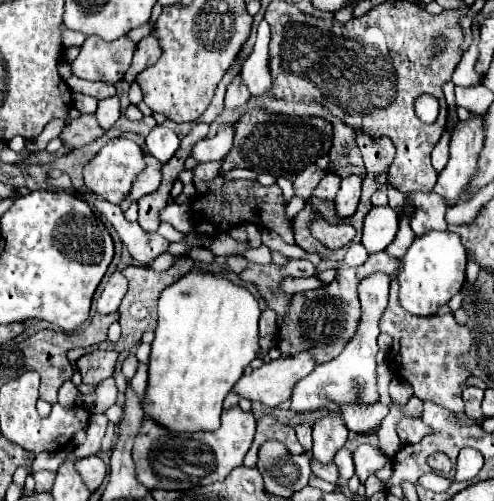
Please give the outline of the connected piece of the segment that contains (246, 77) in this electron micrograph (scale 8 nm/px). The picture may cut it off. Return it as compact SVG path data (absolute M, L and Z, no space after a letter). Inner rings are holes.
M261 20L257 26L257 42L251 52L251 58L247 58L241 68L241 80L245 82L253 98L261 96L271 82L269 70L267 70L267 60L269 60L267 44L269 44L269 24Z

